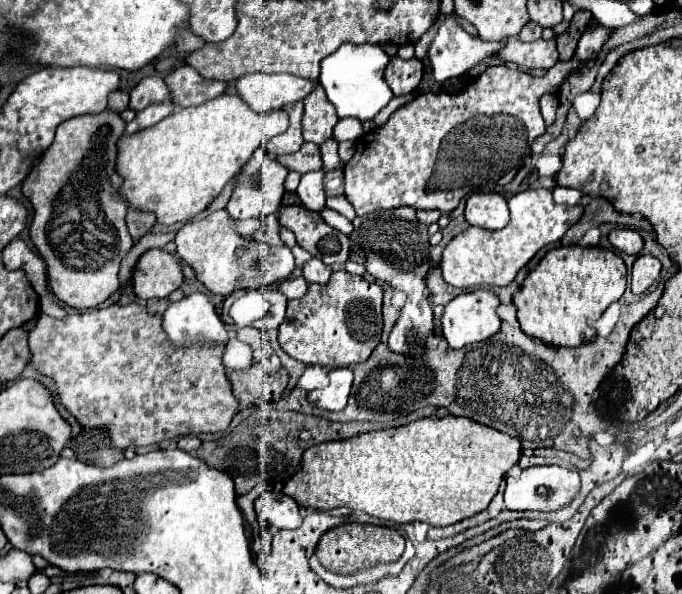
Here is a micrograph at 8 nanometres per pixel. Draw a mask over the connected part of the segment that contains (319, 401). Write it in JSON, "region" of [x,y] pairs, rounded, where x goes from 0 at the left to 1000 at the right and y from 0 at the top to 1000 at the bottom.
{"region":[[[491,620],[482,626],[482,650],[471,657],[453,660],[453,677],[474,690],[503,690],[509,684],[515,643],[518,643],[518,623],[515,620]]]}

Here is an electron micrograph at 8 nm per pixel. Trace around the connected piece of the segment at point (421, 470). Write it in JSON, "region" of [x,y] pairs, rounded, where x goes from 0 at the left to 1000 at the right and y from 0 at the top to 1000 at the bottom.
{"region":[[[679,700],[652,704],[614,704],[594,717],[535,727],[521,737],[465,747],[447,758],[441,788],[415,815],[415,828],[438,852],[453,859],[488,859],[509,852],[515,859],[532,859],[535,865],[559,875],[576,875],[582,882],[626,879],[629,886],[658,886],[679,872],[696,869],[711,859],[720,838],[729,832],[740,795],[758,781],[764,768],[764,741],[738,731],[720,717],[699,714]]]}

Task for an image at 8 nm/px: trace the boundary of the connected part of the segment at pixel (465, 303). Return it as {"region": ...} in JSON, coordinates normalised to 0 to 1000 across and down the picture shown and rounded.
{"region":[[[694,488],[694,492],[682,492],[682,495],[673,495],[670,502],[664,502],[652,515],[652,525],[647,532],[647,559],[650,559],[650,569],[655,572],[655,579],[661,586],[673,589],[685,579],[699,579],[699,576],[708,576],[708,572],[720,569],[723,562],[729,562],[732,549],[735,549],[735,539],[729,532],[729,515],[732,515],[732,502],[720,488]]]}

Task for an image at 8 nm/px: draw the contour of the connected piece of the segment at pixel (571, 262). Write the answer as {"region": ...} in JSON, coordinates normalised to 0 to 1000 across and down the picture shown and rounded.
{"region":[[[823,414],[790,441],[790,448],[770,468],[752,512],[758,515],[758,539],[764,556],[808,582],[852,582],[864,576],[875,556],[872,542],[896,508],[905,508],[919,478],[919,451],[911,431],[881,414]]]}

